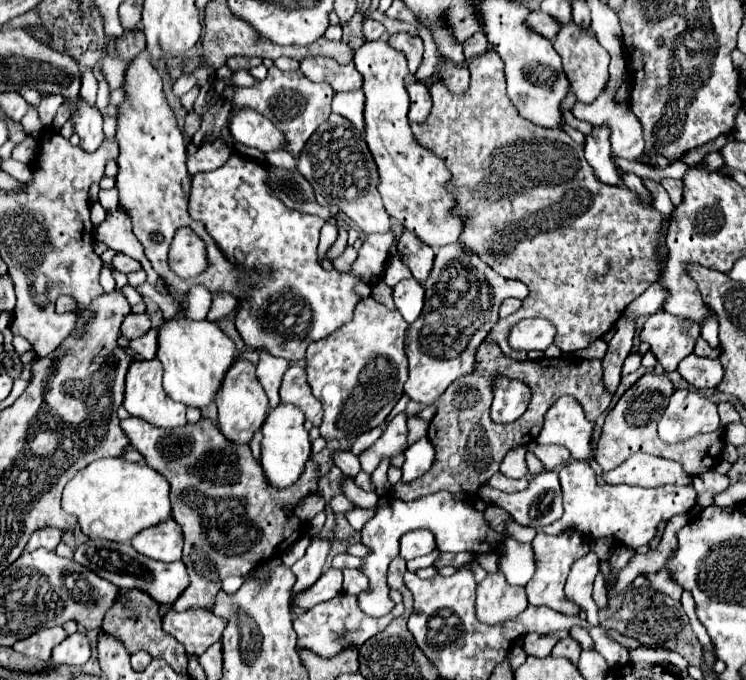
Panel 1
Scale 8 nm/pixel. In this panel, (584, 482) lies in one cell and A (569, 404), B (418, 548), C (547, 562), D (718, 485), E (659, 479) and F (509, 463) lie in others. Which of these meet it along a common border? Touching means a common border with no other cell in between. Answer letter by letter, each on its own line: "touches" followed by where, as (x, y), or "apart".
A: touches (578, 460)
B: apart
C: touches (566, 530)
D: touches (695, 497)
E: touches (647, 487)
F: apart

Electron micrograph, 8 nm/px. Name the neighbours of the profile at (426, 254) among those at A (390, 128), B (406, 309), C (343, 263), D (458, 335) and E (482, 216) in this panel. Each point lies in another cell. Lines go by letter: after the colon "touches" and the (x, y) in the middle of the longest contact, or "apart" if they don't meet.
A: touches (419, 239)
B: touches (418, 282)
C: apart
D: touches (431, 269)
E: apart

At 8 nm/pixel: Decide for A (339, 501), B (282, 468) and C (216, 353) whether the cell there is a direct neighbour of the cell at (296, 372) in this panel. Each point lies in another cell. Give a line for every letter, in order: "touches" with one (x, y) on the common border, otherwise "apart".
A: apart
B: touches (295, 406)
C: apart

